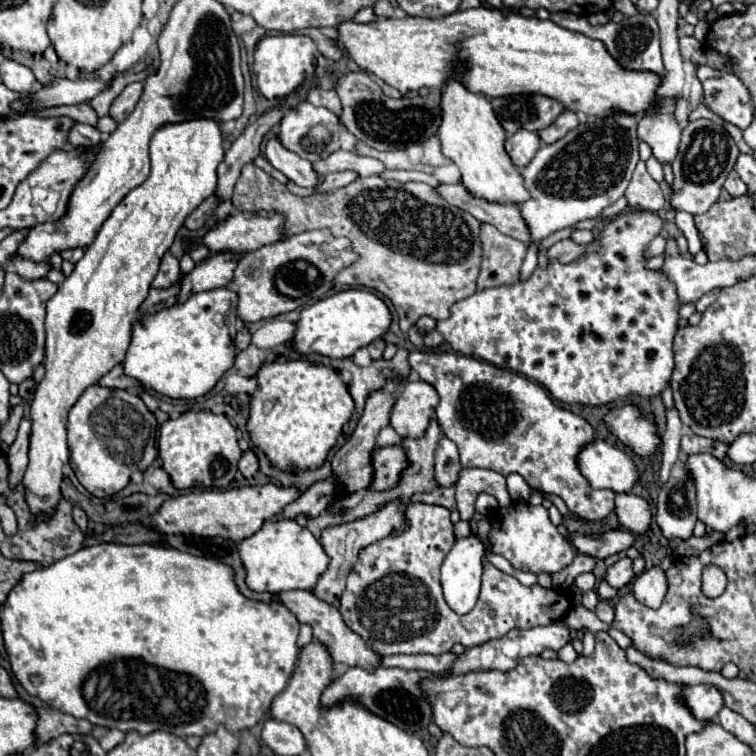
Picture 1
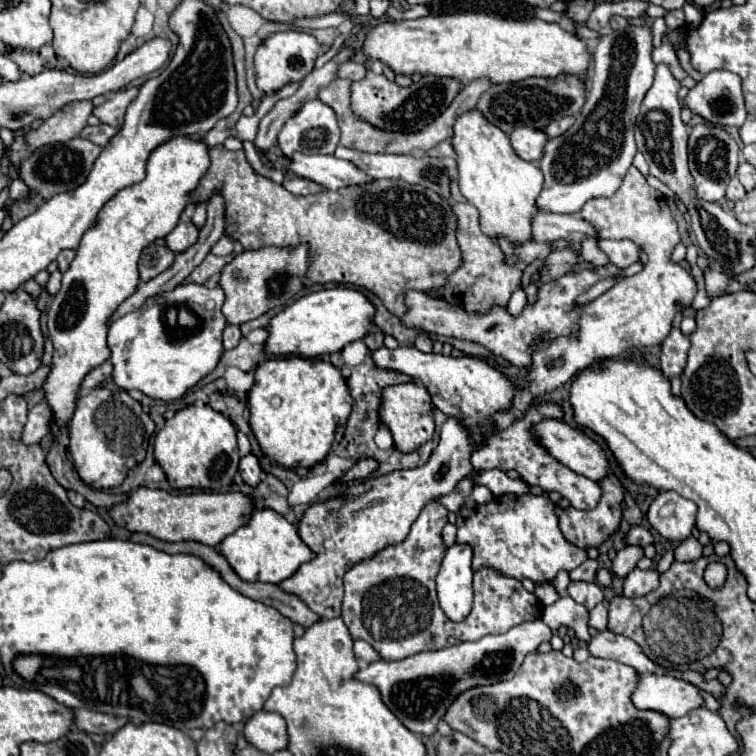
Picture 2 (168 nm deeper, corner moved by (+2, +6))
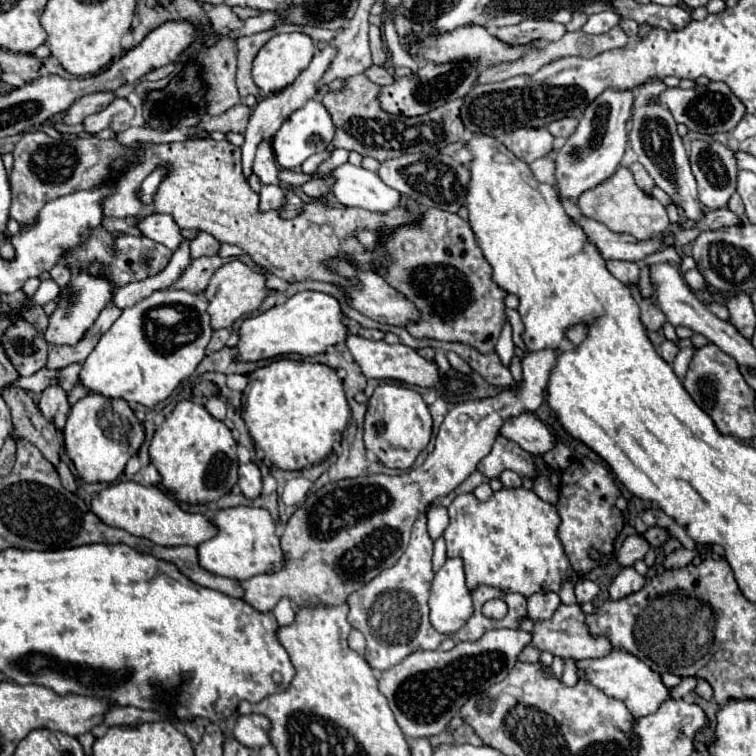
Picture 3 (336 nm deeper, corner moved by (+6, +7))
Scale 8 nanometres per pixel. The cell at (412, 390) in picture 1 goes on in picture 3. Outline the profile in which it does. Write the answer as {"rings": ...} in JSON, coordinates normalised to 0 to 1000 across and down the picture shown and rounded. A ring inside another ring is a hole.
{"rings":[[[501,508],[483,548],[483,590],[515,619],[541,619],[570,579],[570,548],[557,521],[530,508]]]}

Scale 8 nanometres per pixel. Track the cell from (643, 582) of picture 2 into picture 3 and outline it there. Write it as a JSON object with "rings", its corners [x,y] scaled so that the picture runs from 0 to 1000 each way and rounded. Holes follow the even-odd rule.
{"rings":[[[824,751],[811,772],[806,775],[806,786],[808,786],[808,794],[819,794],[819,791],[827,791],[843,780],[848,780],[853,775],[853,762],[843,759],[840,751]]]}

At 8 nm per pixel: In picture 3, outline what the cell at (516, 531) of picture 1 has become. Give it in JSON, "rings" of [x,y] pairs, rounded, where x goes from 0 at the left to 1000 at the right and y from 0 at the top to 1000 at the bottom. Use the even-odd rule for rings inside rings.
{"rings":[[[663,646],[652,651],[644,664],[631,661],[626,653],[610,653],[591,675],[597,685],[591,701],[586,704],[591,717],[591,735],[612,738],[620,780],[634,772],[647,772],[671,783],[687,783],[692,788],[702,788],[705,783],[739,783],[742,770],[758,759],[753,738],[737,709],[737,696],[742,690],[737,672],[716,661],[705,648]]]}

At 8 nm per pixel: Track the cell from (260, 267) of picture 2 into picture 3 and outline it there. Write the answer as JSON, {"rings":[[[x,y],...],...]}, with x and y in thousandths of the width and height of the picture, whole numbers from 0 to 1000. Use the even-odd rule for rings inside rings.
{"rings":[[[306,344],[300,349],[295,349],[279,368],[271,392],[276,397],[274,413],[279,418],[279,431],[287,434],[306,434],[311,423],[316,423],[319,418],[340,410],[345,405],[345,399],[358,389],[358,384],[353,381],[353,365],[329,354],[324,347],[319,344]]]}

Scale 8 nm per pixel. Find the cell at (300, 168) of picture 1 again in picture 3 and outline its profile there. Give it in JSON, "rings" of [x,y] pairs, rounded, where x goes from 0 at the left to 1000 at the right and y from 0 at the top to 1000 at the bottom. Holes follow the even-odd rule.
{"rings":[[[462,214],[446,220],[435,230],[440,235],[438,254],[456,272],[472,272],[493,280],[512,280],[528,270],[528,254],[515,249],[496,228]]]}

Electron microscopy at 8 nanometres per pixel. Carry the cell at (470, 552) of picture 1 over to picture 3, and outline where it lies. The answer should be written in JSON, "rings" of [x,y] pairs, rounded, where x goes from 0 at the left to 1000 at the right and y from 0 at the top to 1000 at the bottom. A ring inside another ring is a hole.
{"rings":[[[591,738],[570,770],[570,825],[586,839],[604,836],[626,812],[610,738]]]}

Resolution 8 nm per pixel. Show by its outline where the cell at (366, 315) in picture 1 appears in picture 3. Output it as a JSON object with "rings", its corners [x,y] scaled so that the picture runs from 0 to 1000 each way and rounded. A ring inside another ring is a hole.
{"rings":[[[393,386],[377,402],[361,405],[358,410],[327,421],[316,434],[313,476],[353,476],[374,468],[398,468],[417,471],[430,466],[435,458],[459,450],[459,431],[454,429],[456,418],[446,394],[427,386]]]}

